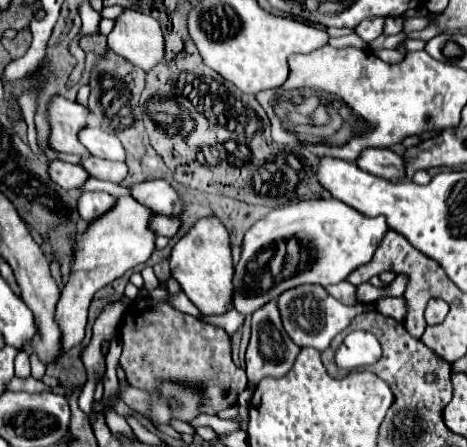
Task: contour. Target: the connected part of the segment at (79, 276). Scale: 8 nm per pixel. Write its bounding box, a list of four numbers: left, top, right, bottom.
[56,197,154,353]

